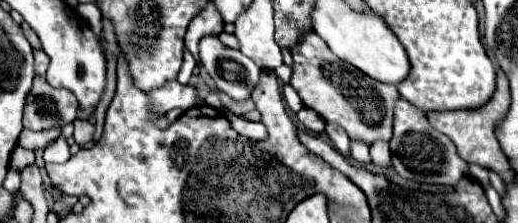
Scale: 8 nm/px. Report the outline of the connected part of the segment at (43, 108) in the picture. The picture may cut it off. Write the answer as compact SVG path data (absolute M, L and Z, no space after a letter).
M39 49L35 55L35 79L31 93L23 109L23 127L31 131L43 131L53 127L65 127L77 117L77 99L67 89L55 89L47 83L45 71L49 57Z

